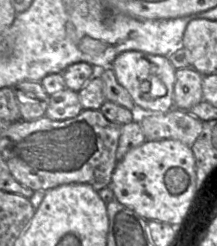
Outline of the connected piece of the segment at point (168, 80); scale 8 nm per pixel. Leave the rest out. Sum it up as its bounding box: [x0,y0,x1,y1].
[111,50,176,115]

